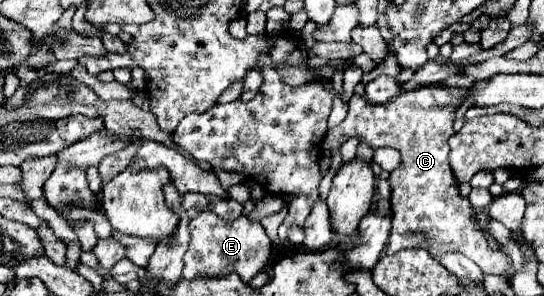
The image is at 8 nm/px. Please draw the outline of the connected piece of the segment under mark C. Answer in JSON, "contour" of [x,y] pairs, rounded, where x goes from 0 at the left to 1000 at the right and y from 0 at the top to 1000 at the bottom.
{"contour":[[[807,287],[770,294],[756,314],[737,314],[711,348],[686,355],[667,328],[642,334],[642,382],[616,436],[601,443],[594,503],[608,510],[634,483],[642,463],[660,463],[682,497],[722,497],[737,517],[737,557],[715,598],[719,618],[719,713],[722,767],[711,814],[711,855],[730,855],[752,834],[785,841],[792,868],[807,868],[822,848],[844,848],[873,882],[888,922],[899,929],[943,929],[939,875],[921,848],[906,848],[895,828],[895,787],[881,774],[869,740],[866,693],[847,672],[840,611],[833,598],[822,517],[822,470],[833,443],[833,382],[855,341],[855,301],[822,301]]]}

